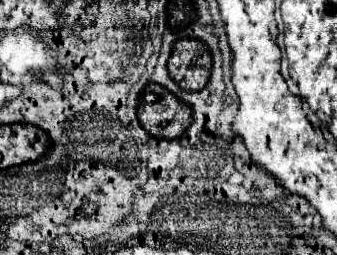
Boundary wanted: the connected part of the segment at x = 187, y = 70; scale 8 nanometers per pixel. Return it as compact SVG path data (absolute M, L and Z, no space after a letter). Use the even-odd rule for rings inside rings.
M179 39L169 59L169 71L187 91L201 91L211 77L211 51L199 39Z

